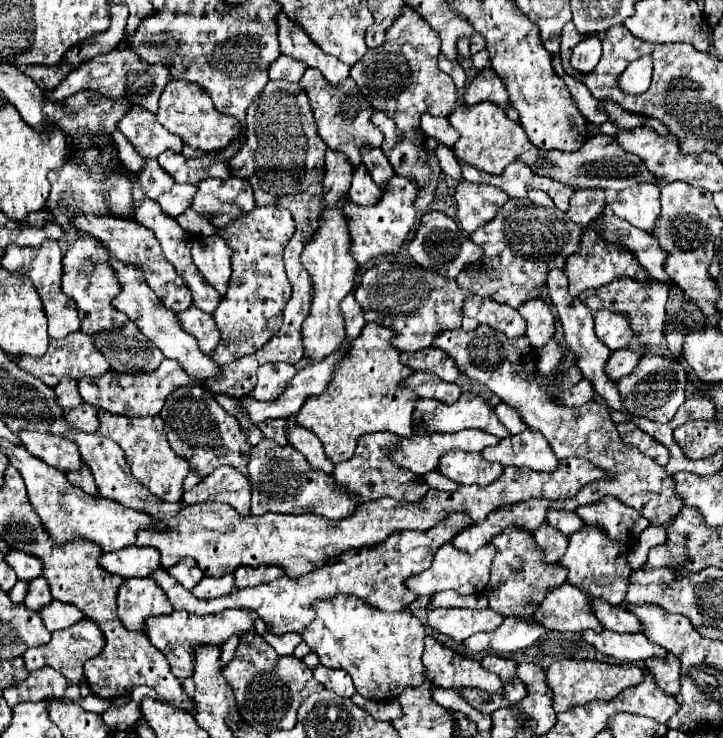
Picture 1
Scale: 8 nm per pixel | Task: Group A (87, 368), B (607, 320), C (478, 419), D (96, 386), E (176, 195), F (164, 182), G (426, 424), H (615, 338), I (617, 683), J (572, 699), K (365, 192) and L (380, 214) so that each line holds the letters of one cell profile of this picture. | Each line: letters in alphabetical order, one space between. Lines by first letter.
A
B H
C G
D
E
F
I J
K
L

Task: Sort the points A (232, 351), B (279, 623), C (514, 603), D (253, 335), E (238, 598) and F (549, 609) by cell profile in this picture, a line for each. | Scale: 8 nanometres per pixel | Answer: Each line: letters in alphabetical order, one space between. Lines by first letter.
A D
B E
C
F

